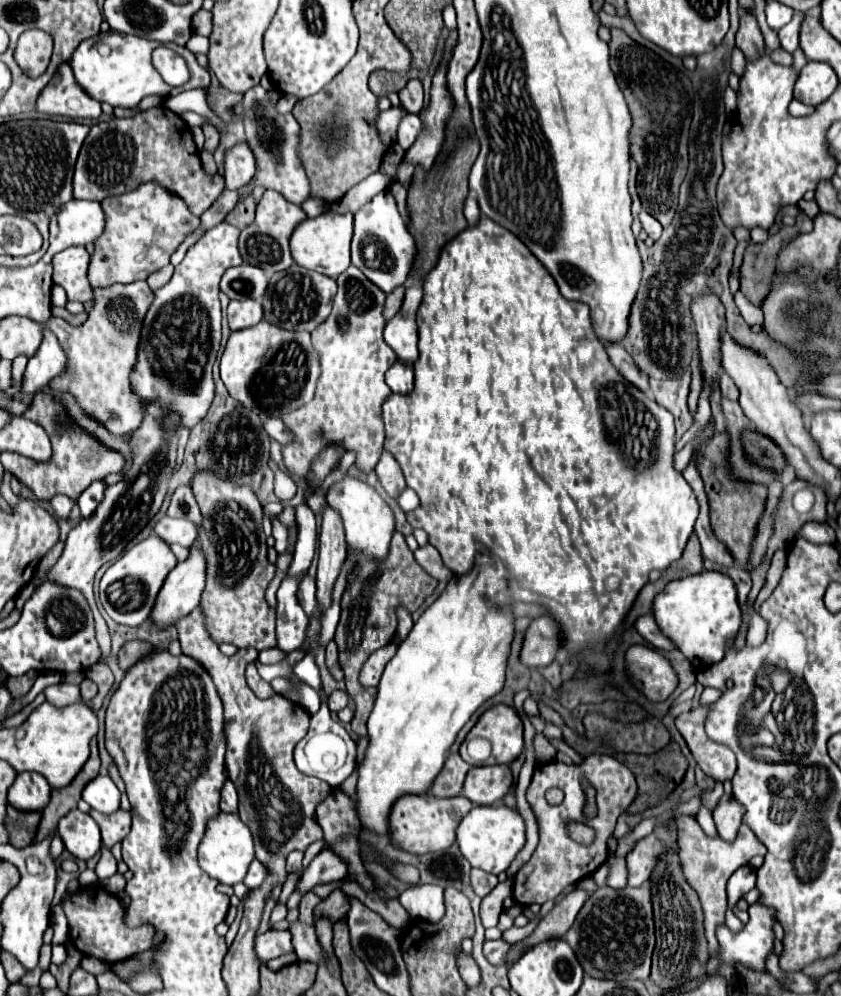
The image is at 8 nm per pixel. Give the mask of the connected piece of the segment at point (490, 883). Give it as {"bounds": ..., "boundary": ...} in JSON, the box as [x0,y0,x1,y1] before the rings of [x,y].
{"bounds":[470,869,498,897],"boundary":[[[472,869],[470,885],[472,885],[472,889],[474,889],[474,893],[478,897],[484,897],[486,893],[490,893],[498,885],[498,877],[496,875],[488,875],[486,871],[480,871],[480,869]]]}

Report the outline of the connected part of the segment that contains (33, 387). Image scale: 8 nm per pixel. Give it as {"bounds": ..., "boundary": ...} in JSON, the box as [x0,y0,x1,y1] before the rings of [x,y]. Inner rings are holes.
{"bounds":[22,327,64,394],"boundary":[[[44,327],[44,339],[38,351],[28,360],[24,373],[22,391],[35,394],[54,377],[64,373],[64,351],[56,339],[56,335]]]}

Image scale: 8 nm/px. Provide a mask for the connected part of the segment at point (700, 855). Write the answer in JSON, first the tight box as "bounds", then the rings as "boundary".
{"bounds":[678,815,766,955],"boundary":[[[678,815],[678,835],[680,835],[680,865],[684,879],[694,887],[694,891],[700,897],[704,914],[705,936],[708,942],[708,951],[712,955],[720,949],[720,943],[716,939],[716,929],[724,925],[726,911],[728,911],[728,895],[726,895],[726,883],[730,875],[742,867],[748,865],[748,861],[756,855],[766,855],[766,847],[760,843],[760,839],[752,833],[748,825],[742,825],[738,831],[738,837],[734,843],[726,843],[720,837],[708,837],[702,827],[696,823],[694,817]]]}

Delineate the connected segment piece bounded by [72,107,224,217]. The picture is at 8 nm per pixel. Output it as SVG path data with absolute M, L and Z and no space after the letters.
M166 107L148 109L130 119L110 119L90 129L74 169L74 199L102 201L128 193L148 181L178 195L196 217L200 217L224 189L220 175L210 177L204 173L188 125Z

